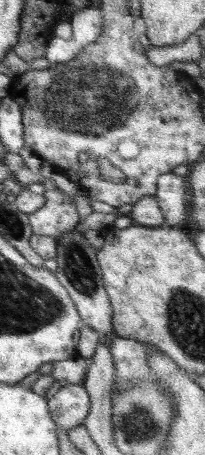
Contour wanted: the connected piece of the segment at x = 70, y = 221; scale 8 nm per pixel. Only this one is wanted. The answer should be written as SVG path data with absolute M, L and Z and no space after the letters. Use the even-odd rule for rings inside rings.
M48 186L44 195L43 207L28 214L28 222L34 234L57 238L80 223L71 197L54 186Z

